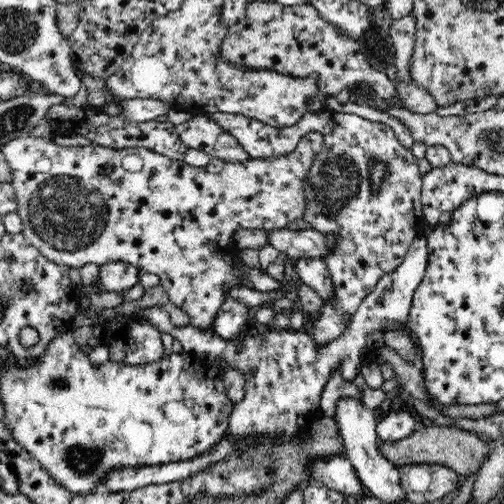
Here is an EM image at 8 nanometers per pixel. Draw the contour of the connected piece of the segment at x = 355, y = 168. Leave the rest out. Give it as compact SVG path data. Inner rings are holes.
M324 108L320 114L306 113L294 126L274 128L241 114L205 113L212 122L215 122L224 132L237 140L244 151L252 158L276 158L276 156L288 156L297 150L304 133L310 131L322 133L324 137L324 149L314 161L304 193L308 195L308 210L302 216L310 223L314 230L320 233L336 233L336 246L332 246L332 252L324 256L332 279L334 292L329 299L323 301L322 308L314 314L312 327L308 331L315 346L328 346L336 338L340 338L351 322L351 316L356 312L360 303L368 294L371 294L382 274L394 270L404 260L412 242L418 238L426 225L421 201L421 188L423 175L418 167L418 159L411 150L402 146L394 131L390 127L380 123L368 121L353 113L342 113ZM380 160L390 165L390 176L384 180L380 188L371 188L367 162Z

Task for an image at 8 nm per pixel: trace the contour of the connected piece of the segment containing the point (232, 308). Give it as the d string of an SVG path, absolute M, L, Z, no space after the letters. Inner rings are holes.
M229 298L222 305L216 321L214 332L224 340L233 340L242 327L250 327L250 305L234 298Z

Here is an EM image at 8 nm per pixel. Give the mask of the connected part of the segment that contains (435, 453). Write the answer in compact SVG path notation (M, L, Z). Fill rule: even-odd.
M431 425L425 426L421 431L414 431L412 436L404 438L404 440L398 440L398 442L392 442L392 444L379 441L378 447L380 447L382 455L396 467L440 464L451 468L459 476L464 476L478 470L483 465L484 459L492 450L492 443L480 440L476 434L464 428Z

